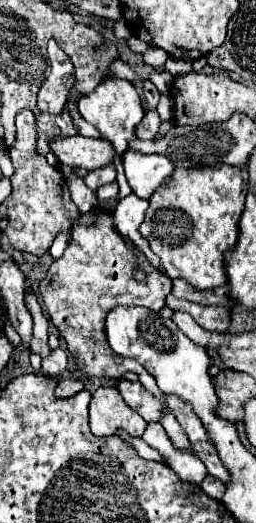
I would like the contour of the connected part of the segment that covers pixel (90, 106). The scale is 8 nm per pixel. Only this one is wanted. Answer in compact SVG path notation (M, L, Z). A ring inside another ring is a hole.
M106 77L92 93L84 95L80 101L78 101L78 109L82 113L82 117L92 123L100 135L108 141L112 141L114 149L116 149L116 157L114 157L114 166L116 167L117 177L116 181L119 185L119 194L117 200L110 204L108 202L98 202L98 206L102 209L109 209L110 213L113 212L118 201L123 199L130 193L132 189L129 186L126 176L124 174L124 169L122 165L121 156L128 149L128 141L136 139L136 125L142 121L144 117L144 109L142 109L142 101L140 101L140 95L138 91L134 89L134 85L130 81L124 81L124 79L114 79L114 77Z

